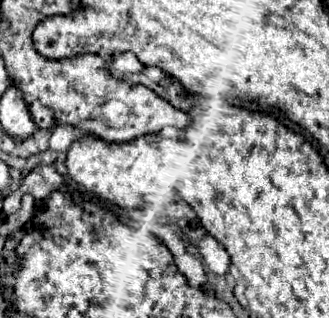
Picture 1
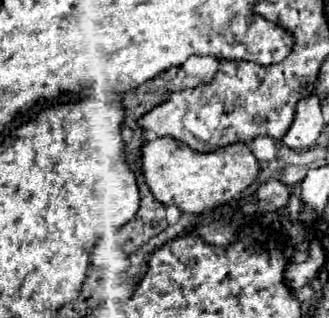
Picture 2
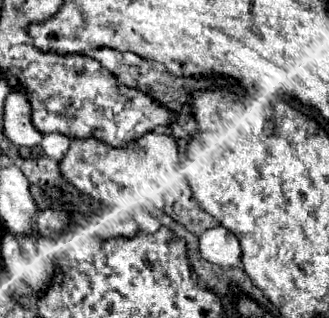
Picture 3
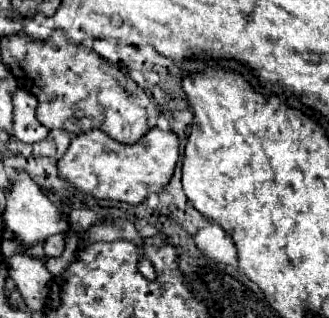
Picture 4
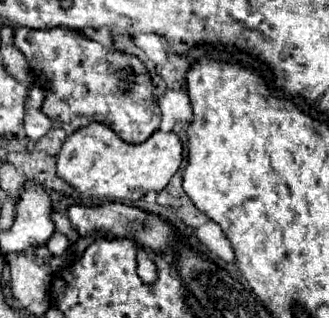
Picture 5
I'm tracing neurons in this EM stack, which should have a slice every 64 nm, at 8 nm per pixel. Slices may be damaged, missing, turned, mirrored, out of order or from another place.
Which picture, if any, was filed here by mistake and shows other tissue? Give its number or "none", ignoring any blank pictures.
none

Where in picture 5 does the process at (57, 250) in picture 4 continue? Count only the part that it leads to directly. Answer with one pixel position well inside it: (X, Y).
(59, 245)

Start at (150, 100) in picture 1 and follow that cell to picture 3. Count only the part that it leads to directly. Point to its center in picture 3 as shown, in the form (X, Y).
(75, 96)

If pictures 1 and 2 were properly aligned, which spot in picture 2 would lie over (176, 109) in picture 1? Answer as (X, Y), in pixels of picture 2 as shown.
(143, 113)

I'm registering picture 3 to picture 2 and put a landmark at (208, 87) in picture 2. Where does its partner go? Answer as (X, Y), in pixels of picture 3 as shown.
(115, 84)

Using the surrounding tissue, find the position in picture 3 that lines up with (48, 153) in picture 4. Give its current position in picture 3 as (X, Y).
(43, 157)

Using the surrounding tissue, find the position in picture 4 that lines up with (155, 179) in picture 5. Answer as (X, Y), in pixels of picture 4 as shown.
(153, 178)

